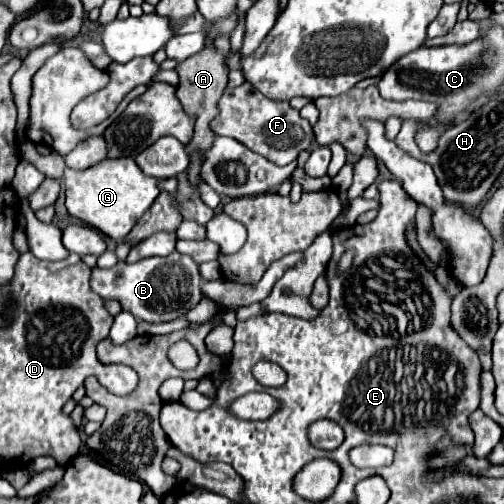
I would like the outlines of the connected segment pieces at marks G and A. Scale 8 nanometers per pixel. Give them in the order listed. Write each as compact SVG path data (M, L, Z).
M132 157L124 159L104 159L88 171L64 171L64 189L66 189L66 209L72 217L96 227L114 241L122 241L144 211L160 195L158 179L152 179L140 171Z
M206 47L204 51L178 63L176 71L180 75L180 85L178 85L176 95L182 101L184 111L188 111L188 115L196 117L196 127L194 127L196 133L194 133L192 141L188 143L188 147L204 153L212 145L212 139L214 139L214 133L210 131L208 123L218 115L218 99L222 97L226 83L228 83L228 67L224 63L224 55L216 47Z

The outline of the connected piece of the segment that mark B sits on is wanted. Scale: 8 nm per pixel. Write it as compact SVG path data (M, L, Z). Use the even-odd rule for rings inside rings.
M178 251L166 257L146 257L136 263L118 263L112 269L94 269L92 271L92 291L102 295L104 299L120 301L124 311L130 311L136 319L148 323L174 321L184 317L188 309L192 309L202 299L202 277L198 265L188 259L188 255L180 255Z

